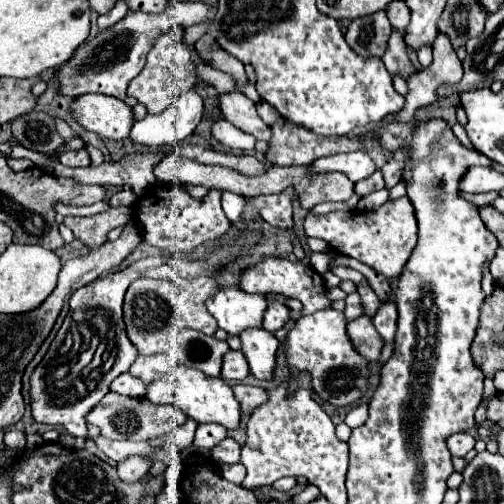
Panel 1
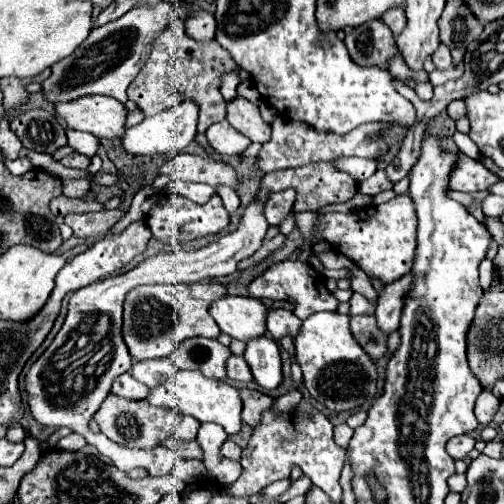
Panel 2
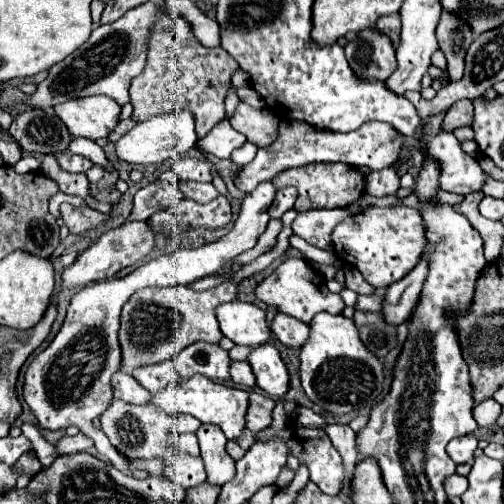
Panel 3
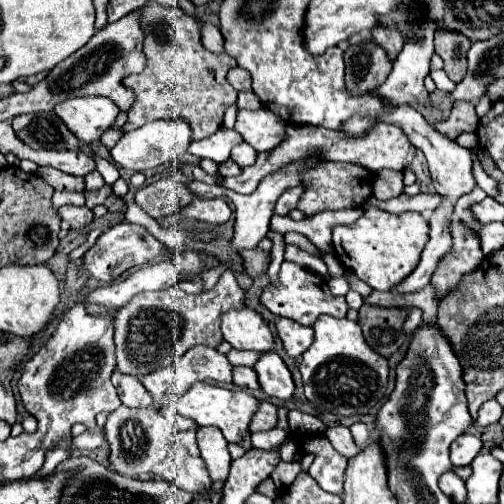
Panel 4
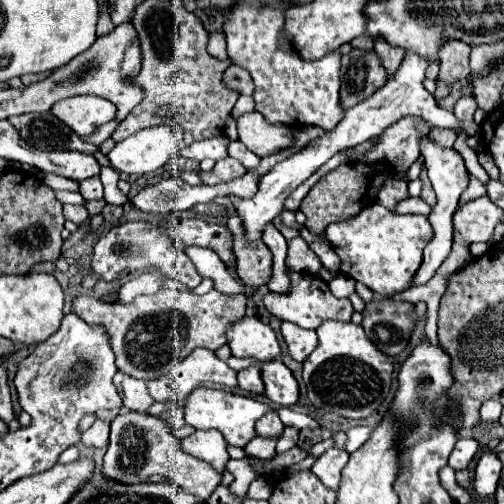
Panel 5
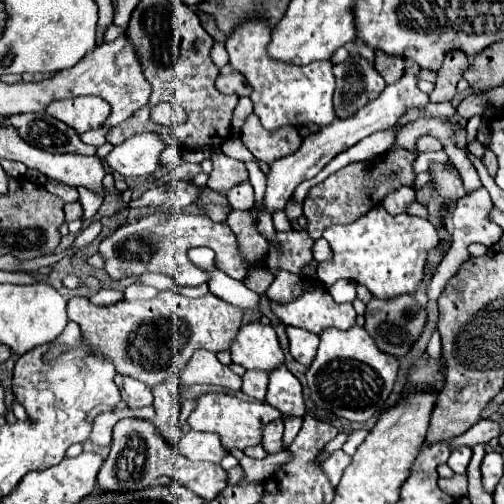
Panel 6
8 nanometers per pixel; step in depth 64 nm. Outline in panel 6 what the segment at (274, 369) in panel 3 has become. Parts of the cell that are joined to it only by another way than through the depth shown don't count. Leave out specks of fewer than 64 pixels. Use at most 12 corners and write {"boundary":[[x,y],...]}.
{"boundary":[[286,366],[270,374],[266,402],[304,418],[302,386]]}

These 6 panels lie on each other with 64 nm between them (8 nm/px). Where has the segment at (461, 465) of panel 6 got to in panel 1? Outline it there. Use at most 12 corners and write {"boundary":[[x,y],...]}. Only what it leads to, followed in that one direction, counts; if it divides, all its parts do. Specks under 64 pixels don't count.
{"boundary":[[466,432],[448,438],[452,456],[464,458],[474,448],[474,438]]}

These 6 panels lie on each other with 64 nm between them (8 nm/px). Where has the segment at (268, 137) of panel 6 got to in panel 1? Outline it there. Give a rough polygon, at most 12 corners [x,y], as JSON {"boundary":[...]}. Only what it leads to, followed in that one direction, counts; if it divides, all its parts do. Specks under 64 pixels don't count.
{"boundary":[[240,92],[220,96],[222,116],[256,140],[272,136]]}

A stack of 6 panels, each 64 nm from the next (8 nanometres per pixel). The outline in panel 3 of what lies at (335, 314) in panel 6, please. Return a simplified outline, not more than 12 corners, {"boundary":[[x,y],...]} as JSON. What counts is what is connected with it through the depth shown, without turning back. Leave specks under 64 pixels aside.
{"boundary":[[282,262],[258,288],[264,304],[304,324],[342,314],[340,294],[308,262]]}

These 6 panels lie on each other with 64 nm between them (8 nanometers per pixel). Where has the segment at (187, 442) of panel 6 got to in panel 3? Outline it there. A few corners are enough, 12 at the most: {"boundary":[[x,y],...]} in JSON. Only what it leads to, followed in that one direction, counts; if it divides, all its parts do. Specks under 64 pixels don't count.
{"boundary":[[202,424],[196,436],[208,482],[232,480],[234,460],[220,428]]}

